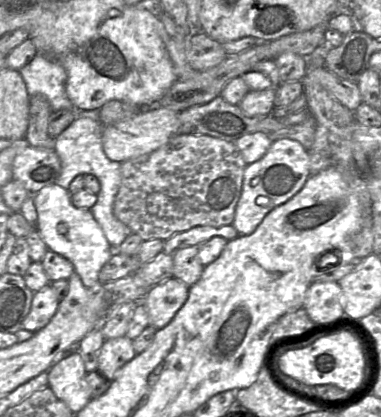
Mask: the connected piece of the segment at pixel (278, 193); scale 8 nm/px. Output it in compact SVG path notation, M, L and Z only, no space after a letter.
M292 139L273 141L265 155L246 166L240 198L232 226L239 235L252 234L264 217L277 206L295 196L311 176L309 151Z

